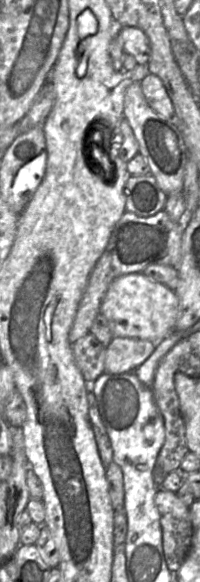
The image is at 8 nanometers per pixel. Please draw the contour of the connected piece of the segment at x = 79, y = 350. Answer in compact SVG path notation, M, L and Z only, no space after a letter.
M91 333L72 343L75 362L88 384L104 373L106 347Z

